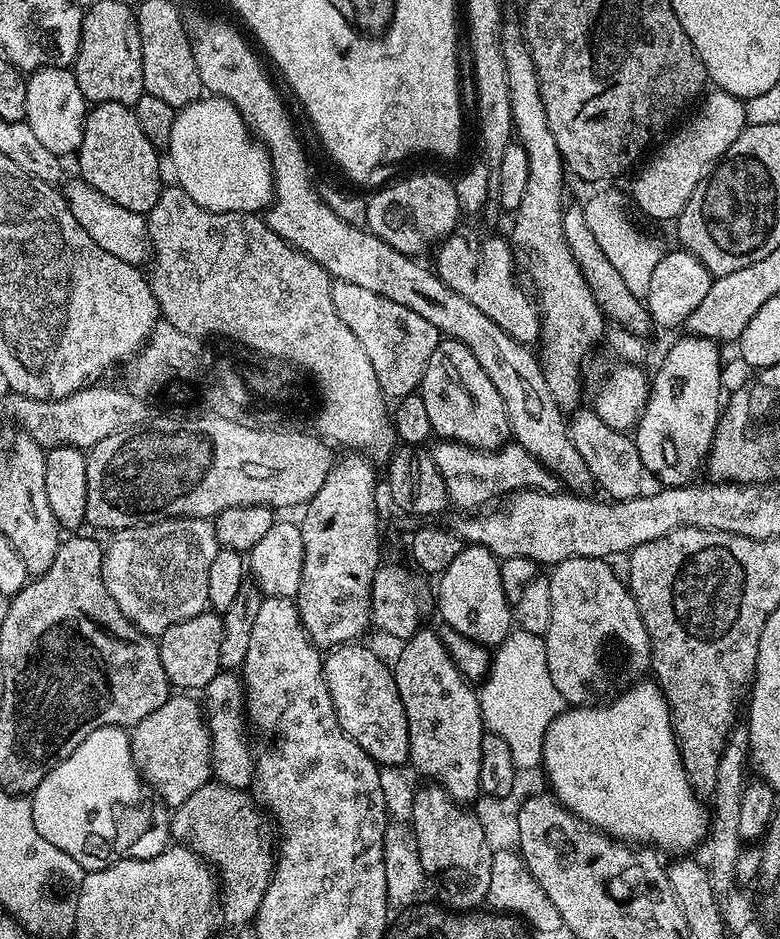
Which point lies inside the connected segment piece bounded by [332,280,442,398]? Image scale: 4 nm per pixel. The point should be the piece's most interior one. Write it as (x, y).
(398, 342)

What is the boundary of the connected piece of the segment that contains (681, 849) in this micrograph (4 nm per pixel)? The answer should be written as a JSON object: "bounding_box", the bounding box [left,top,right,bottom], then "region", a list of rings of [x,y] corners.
{"bounding_box":[542,678,710,854],"region":[[[649,678],[645,684],[626,689],[609,704],[596,703],[600,702],[565,707],[552,719],[546,730],[542,772],[548,775],[551,795],[577,818],[618,840],[676,852],[672,854],[691,853],[688,851],[698,847],[703,840],[705,843],[709,835],[710,812],[704,809],[697,789],[688,781],[676,730],[672,726],[672,711],[668,708],[668,699],[661,692],[660,685],[655,679]]]}

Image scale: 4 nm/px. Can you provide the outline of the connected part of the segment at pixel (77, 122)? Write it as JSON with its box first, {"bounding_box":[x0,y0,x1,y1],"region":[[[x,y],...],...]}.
{"bounding_box":[26,67,89,158],"region":[[[71,67],[66,68],[38,68],[27,77],[26,86],[26,121],[34,135],[42,142],[43,146],[53,152],[54,155],[64,158],[67,152],[75,153],[82,142],[84,133],[84,117],[89,111],[89,101],[85,100],[82,90],[78,90],[75,71]]]}

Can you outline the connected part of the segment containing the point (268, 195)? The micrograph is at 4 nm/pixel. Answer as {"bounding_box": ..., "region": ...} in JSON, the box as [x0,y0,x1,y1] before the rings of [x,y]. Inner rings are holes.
{"bounding_box":[166,94,272,213],"region":[[[210,94],[179,109],[170,132],[166,154],[177,178],[177,185],[186,190],[190,198],[212,213],[253,213],[265,211],[272,202],[272,161],[267,149],[253,140],[244,116],[228,99]]]}

